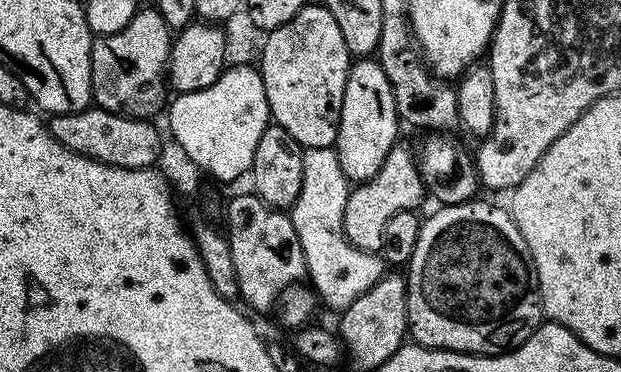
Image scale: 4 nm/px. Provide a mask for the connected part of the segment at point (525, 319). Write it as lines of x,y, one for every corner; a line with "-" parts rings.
471,199
459,205
442,205
423,220
419,227
419,237
416,239
415,251
411,255
408,268
405,270
406,278
406,318
410,324
409,336
419,345
427,349
449,349
451,353
472,353
475,355
497,355
523,345
538,326
543,324
542,297
538,294
538,277
534,273
534,260
528,251
528,243
524,243
524,235
516,227
509,208
498,205
489,205
486,201

